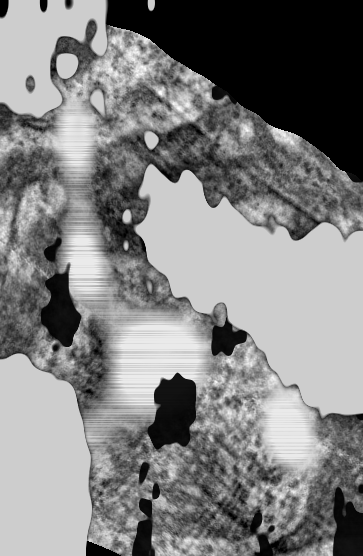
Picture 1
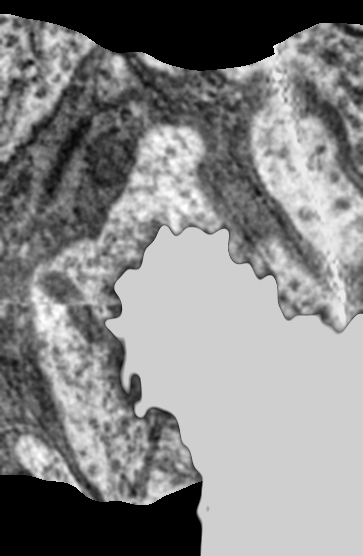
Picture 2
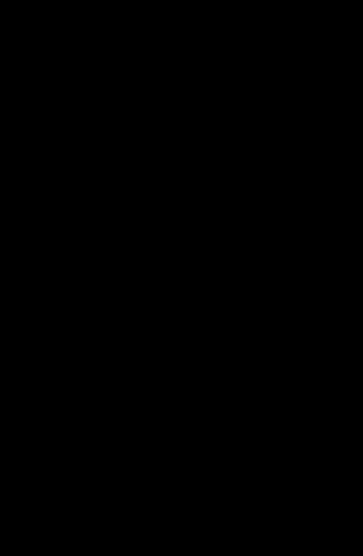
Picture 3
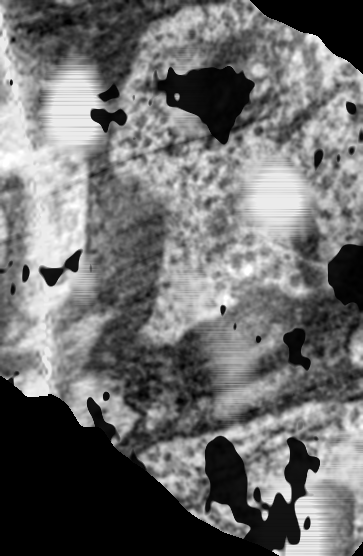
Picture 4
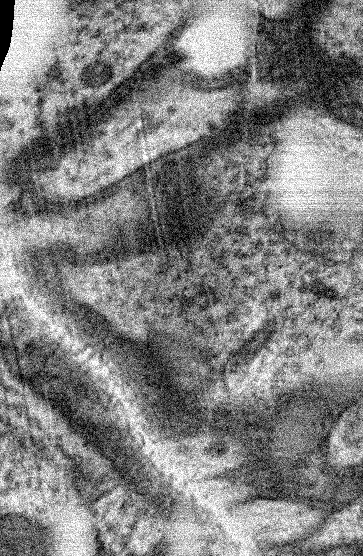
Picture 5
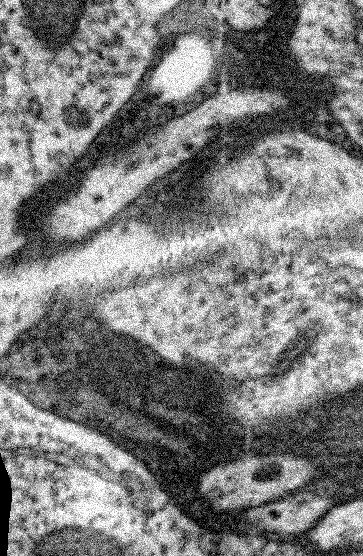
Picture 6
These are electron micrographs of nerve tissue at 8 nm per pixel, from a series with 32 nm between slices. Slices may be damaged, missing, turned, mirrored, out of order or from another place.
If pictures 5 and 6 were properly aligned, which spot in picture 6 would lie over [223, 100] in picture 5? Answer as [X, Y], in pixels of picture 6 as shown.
[197, 118]

